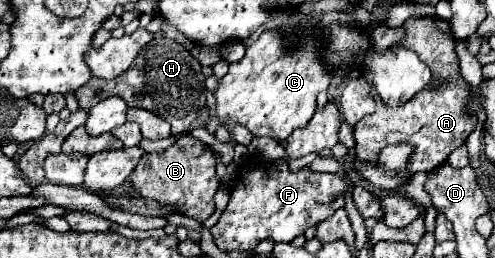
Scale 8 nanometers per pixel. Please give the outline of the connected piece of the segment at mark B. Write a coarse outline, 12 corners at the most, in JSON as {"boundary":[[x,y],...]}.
{"boundary":[[180,135],[144,153],[140,197],[178,205],[198,223],[220,187],[206,143]]}

